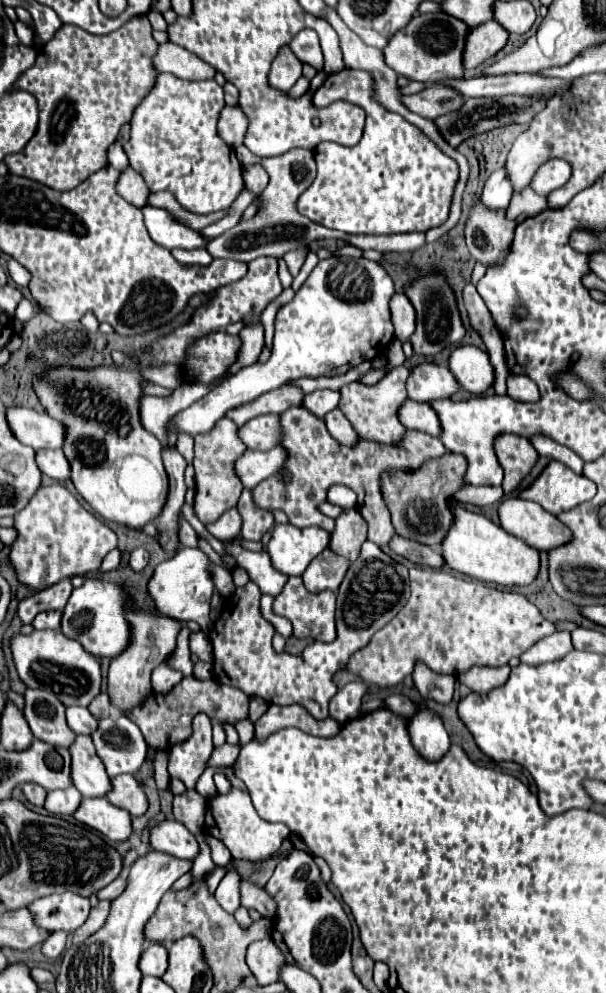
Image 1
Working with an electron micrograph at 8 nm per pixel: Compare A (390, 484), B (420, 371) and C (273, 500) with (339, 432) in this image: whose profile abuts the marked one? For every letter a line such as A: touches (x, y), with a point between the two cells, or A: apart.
A: apart
B: apart
C: touches (336, 439)

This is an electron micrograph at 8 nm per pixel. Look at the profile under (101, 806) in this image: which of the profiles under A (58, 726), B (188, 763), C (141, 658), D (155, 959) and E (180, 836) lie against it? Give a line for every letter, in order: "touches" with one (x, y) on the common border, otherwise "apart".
A: apart
B: apart
C: apart
D: apart
E: apart

